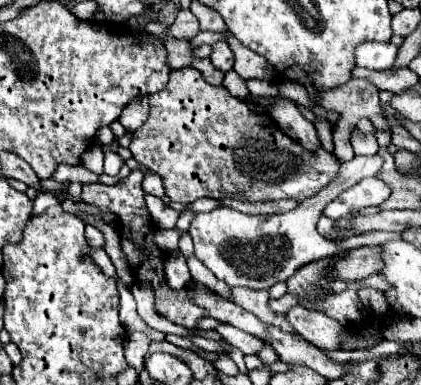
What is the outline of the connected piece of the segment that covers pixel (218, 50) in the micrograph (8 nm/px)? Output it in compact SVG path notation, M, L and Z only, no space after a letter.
M220 40L220 42L214 42L214 44L212 44L210 62L212 62L218 70L222 70L222 72L232 70L232 66L234 66L234 54L232 54L228 42Z

